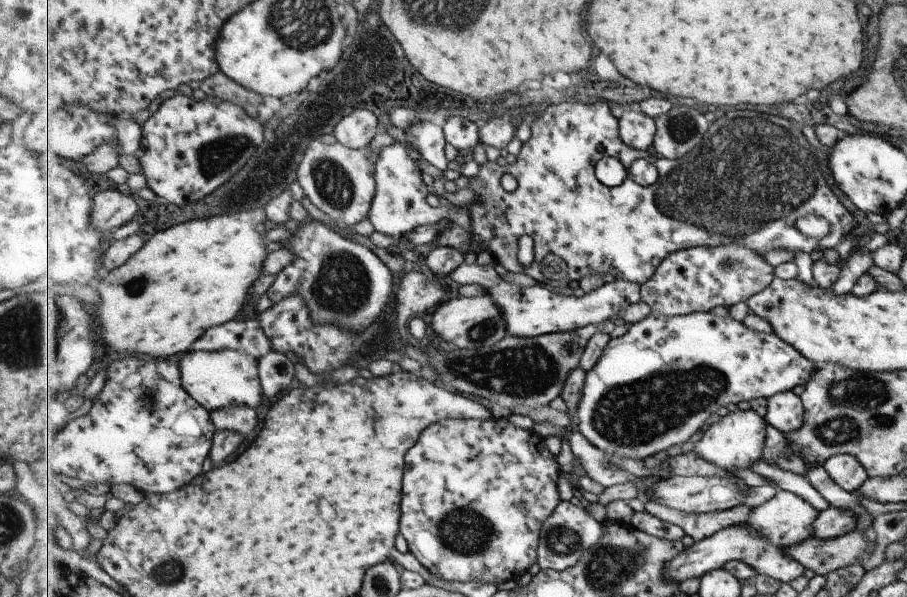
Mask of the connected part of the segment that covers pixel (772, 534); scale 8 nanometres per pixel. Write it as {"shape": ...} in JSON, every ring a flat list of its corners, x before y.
{"shape":[[777,489,777,494,772,499,755,507,751,516,747,518,746,525,751,526,757,532,761,532,761,536,767,536,779,548,791,548,791,546,797,546,797,544,812,538,814,535,813,523,816,522,819,515,819,511,797,494]]}

